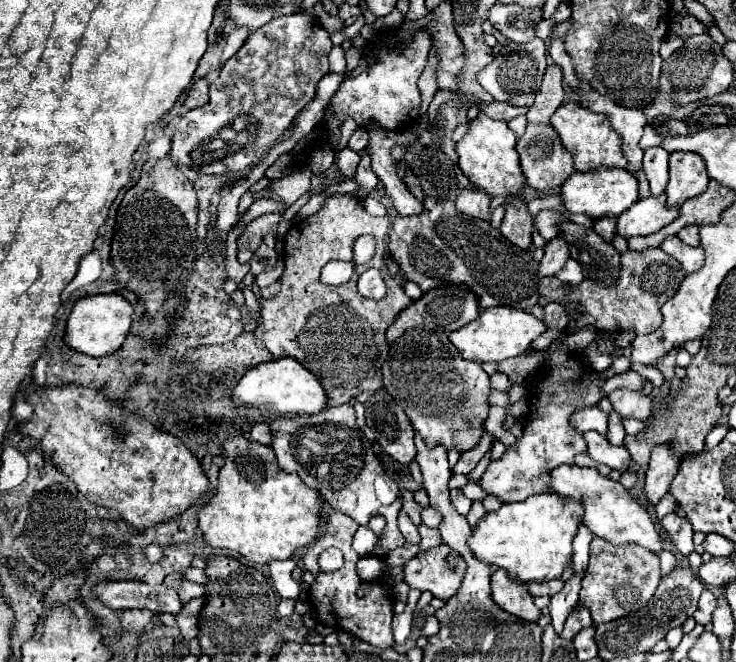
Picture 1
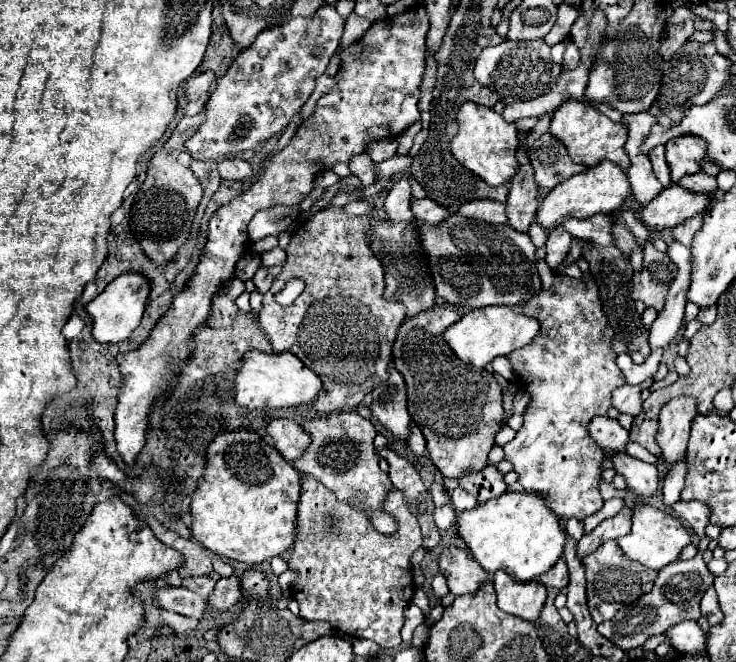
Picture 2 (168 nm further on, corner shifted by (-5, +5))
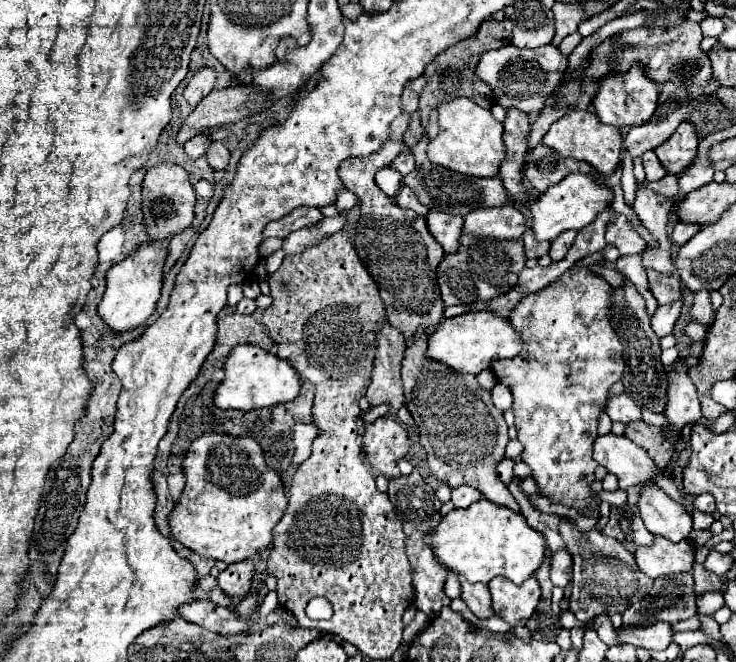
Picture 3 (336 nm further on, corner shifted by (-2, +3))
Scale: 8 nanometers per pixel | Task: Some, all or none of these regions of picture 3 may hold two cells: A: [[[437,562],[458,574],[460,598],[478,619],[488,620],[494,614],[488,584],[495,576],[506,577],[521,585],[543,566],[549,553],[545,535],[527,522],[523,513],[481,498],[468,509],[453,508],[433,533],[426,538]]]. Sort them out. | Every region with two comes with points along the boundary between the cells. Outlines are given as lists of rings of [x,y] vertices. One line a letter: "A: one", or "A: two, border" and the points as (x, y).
A: two, border (458, 575), (460, 574), (471, 582), (487, 584)

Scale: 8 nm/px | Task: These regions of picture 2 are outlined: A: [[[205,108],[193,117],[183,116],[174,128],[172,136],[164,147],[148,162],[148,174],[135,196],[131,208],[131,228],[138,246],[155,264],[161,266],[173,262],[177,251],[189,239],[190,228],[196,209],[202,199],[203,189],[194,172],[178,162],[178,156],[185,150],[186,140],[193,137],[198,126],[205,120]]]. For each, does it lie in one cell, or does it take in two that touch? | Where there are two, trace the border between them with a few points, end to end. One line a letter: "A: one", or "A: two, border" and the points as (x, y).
A: one

